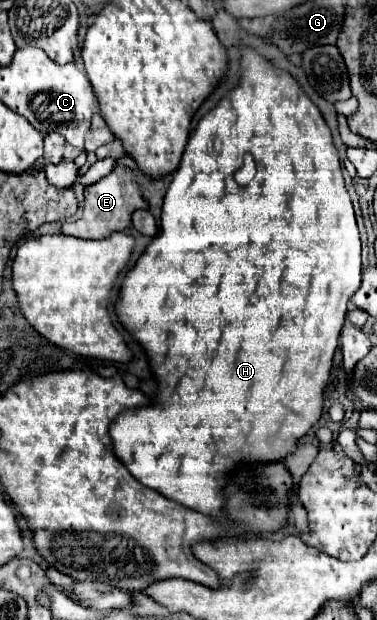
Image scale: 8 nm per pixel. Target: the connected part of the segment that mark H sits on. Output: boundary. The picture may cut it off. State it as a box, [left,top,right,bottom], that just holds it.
[111,47,361,517]

